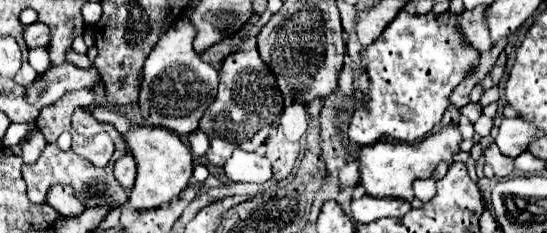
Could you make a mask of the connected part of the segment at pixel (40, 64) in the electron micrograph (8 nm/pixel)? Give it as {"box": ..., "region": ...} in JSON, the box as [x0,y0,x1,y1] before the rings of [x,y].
{"box":[29,48,49,72],"region":[[[35,48],[29,50],[29,64],[39,72],[47,72],[49,70],[49,56],[47,56],[47,48]]]}

